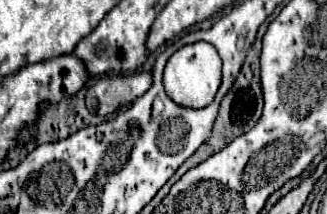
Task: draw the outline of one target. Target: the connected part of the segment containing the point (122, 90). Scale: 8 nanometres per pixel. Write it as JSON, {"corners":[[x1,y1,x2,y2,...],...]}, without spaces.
{"corners":[[151,71,99,79,95,85,87,89,87,107,91,107,93,113,97,113,97,107,101,107,101,117,111,115,119,107,129,105,137,97,147,93,151,85,153,85]]}

